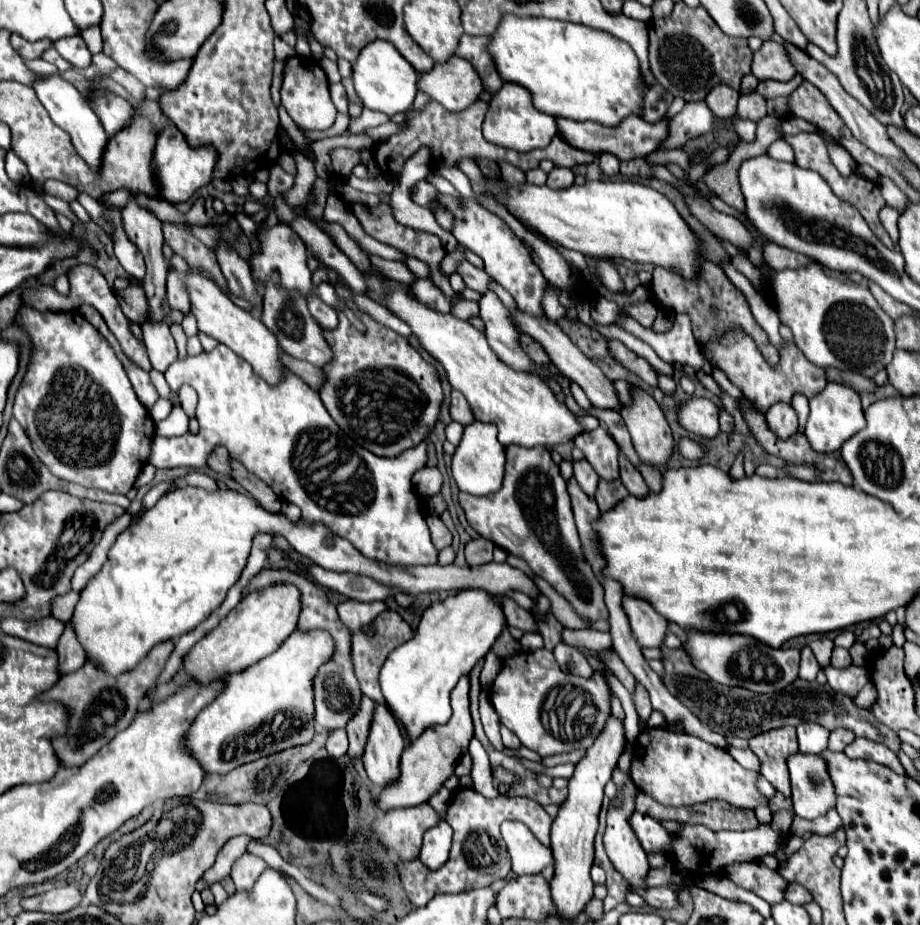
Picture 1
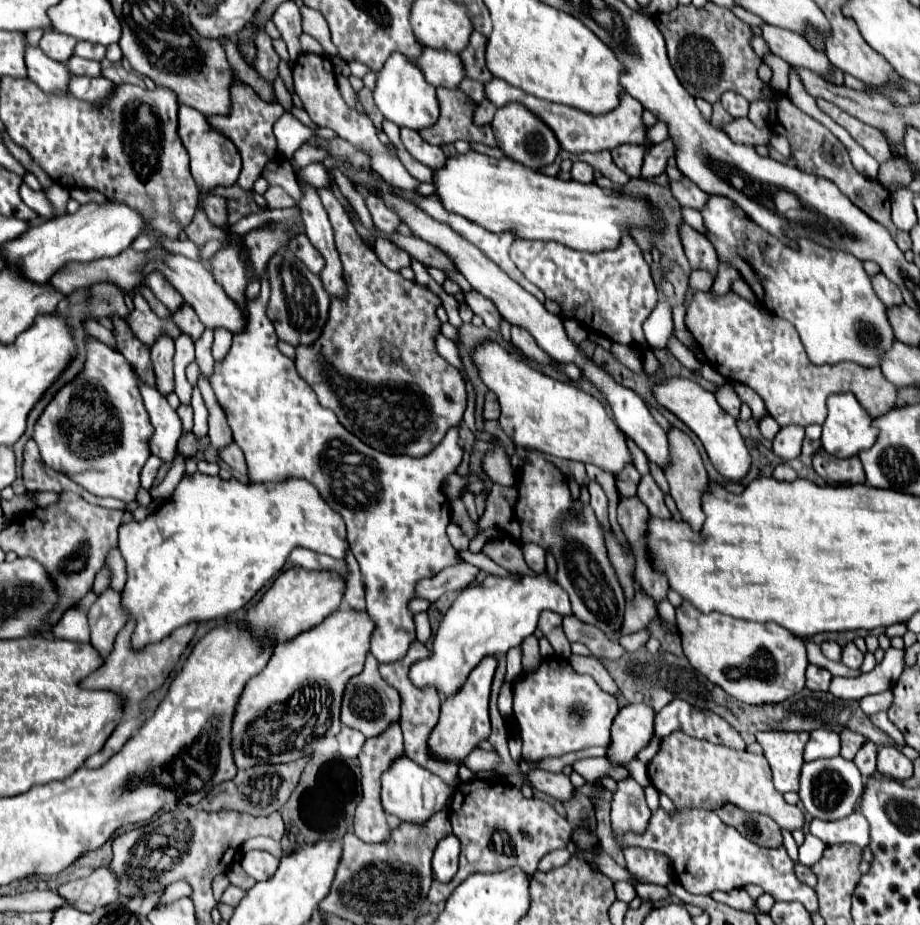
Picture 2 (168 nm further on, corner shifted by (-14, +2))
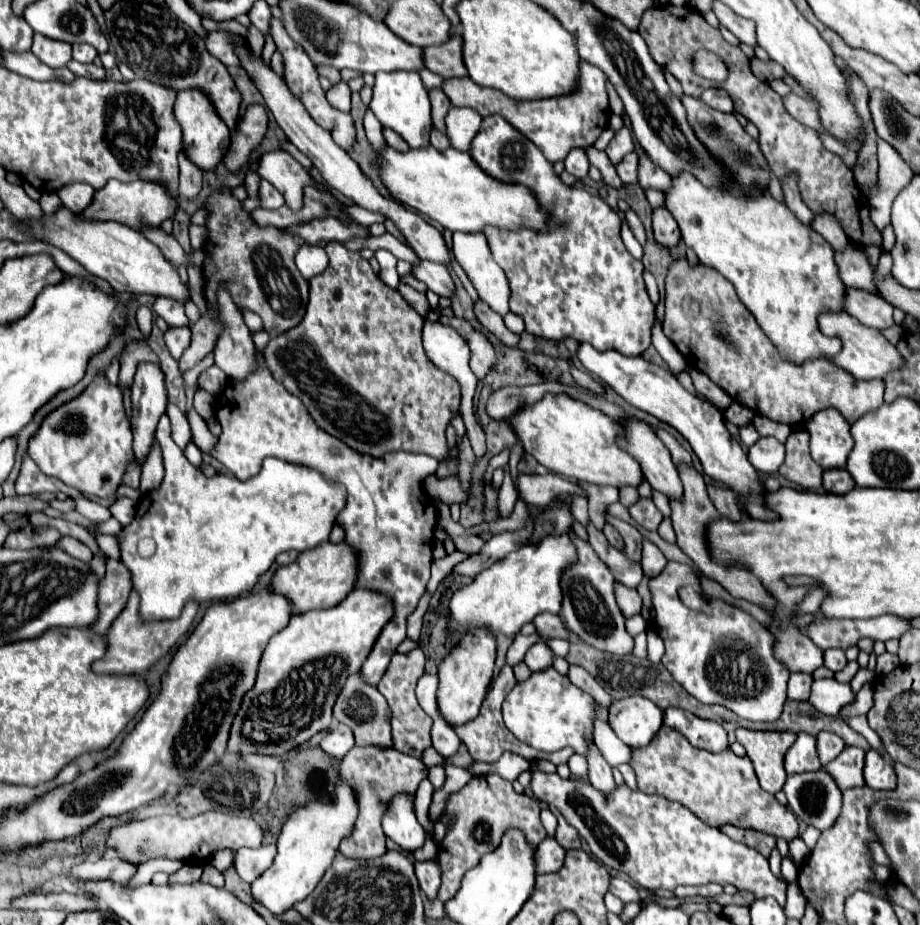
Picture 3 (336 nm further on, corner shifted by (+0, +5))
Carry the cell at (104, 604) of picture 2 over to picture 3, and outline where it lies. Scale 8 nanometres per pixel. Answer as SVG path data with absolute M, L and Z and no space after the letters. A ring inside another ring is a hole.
M108 560L106 576L100 584L100 596L98 596L100 618L92 626L98 634L108 632L108 628L116 620L116 616L126 606L130 590L132 590L132 576L130 576L128 568L120 560Z

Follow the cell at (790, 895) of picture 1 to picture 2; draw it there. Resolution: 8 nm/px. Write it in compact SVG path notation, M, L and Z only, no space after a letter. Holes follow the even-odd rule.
M796 863L794 867L796 867L796 877L798 877L798 881L802 881L802 883L808 885L808 887L816 887L816 875L814 875L806 865Z

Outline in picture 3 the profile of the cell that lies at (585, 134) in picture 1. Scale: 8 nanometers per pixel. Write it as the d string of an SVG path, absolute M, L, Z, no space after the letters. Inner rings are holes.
M580 60L578 88L572 94L562 94L556 98L525 101L504 98L504 94L492 94L492 90L480 90L480 86L476 86L476 82L472 82L468 76L444 80L442 90L448 96L452 106L472 108L482 118L500 114L508 124L512 124L516 130L520 130L520 134L524 134L530 142L534 142L542 150L546 160L550 160L550 162L564 160L568 150L572 150L572 148L592 146L594 140L606 128L608 116L610 116L608 94L606 94L606 76L600 68L596 68L584 60Z

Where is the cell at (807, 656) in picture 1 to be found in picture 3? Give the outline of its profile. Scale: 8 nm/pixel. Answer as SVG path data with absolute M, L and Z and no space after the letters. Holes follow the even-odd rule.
M790 674L788 680L788 698L796 702L806 702L810 696L810 686L812 686L812 676L808 674Z

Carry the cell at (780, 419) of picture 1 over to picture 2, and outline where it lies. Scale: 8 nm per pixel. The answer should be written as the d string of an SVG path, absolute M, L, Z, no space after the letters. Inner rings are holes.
M786 425L776 433L772 449L782 459L796 459L802 451L802 441L804 441L804 427Z

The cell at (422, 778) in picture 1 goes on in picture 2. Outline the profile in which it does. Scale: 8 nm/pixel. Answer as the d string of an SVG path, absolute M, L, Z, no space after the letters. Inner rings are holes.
M486 657L474 673L470 673L470 681L466 681L466 689L458 693L458 697L450 697L450 701L442 703L442 713L438 725L432 729L428 737L428 749L434 759L440 761L454 761L458 765L464 763L464 759L478 749L482 741L490 735L490 719L488 719L488 697L490 697L490 685L496 669L496 659Z

